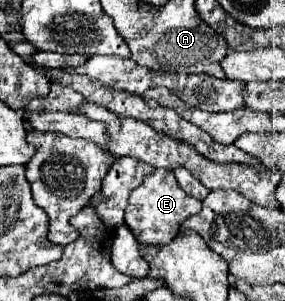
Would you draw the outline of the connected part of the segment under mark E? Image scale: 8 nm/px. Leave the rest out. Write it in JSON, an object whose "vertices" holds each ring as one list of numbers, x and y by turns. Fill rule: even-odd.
{"vertices":[[158,168,154,174,150,174,150,178,146,178,146,182,142,182,142,186,132,190,128,208,126,208,126,224,130,226,130,230,138,242,164,246,176,236,176,230,182,226,182,222,188,216,198,214,200,206,202,206,200,200,188,196,178,186,172,170,168,172,168,170]]}

